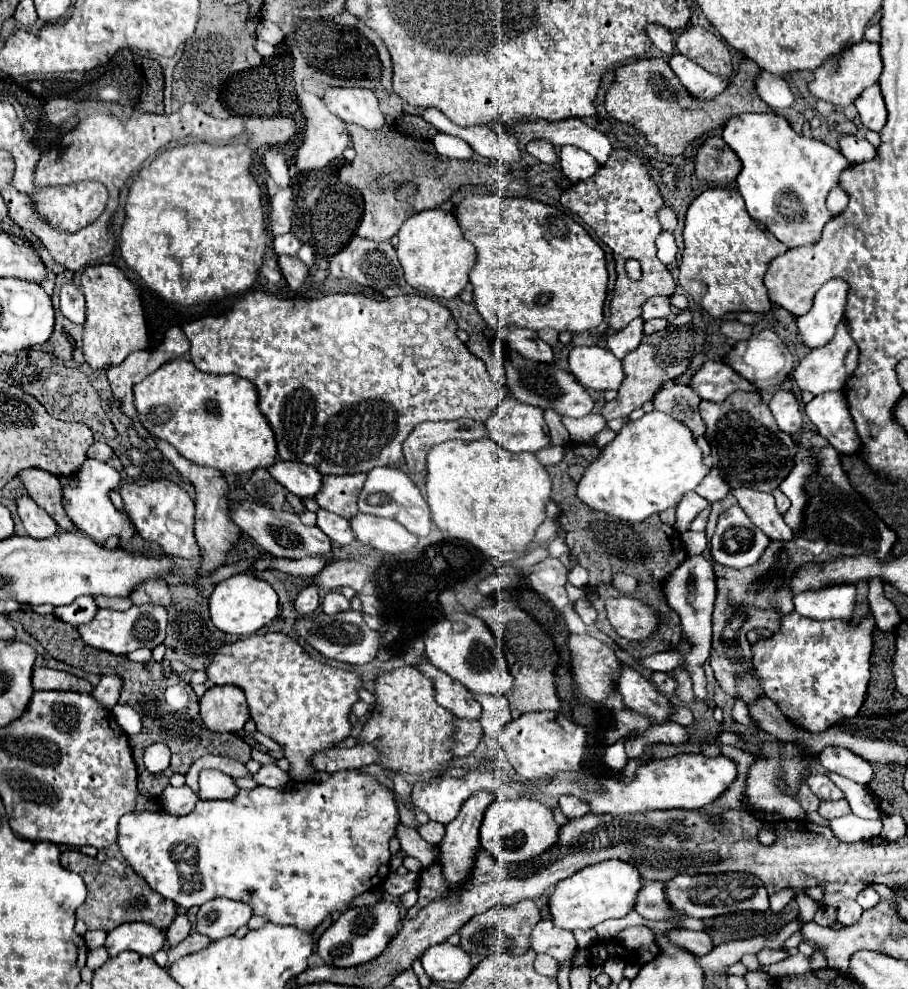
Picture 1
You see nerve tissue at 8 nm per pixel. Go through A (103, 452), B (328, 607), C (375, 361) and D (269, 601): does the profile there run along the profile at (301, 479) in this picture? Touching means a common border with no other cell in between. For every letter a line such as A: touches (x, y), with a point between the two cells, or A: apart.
A: apart
B: apart
C: touches (302, 463)
D: apart

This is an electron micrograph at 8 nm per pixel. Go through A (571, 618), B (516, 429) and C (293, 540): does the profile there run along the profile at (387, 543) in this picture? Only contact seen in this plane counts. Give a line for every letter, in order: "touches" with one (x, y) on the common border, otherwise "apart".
A: apart
B: apart
C: apart

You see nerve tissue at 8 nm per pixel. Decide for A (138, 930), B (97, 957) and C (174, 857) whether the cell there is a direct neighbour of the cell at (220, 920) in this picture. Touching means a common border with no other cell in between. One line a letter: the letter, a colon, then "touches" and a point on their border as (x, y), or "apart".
A: apart
B: apart
C: touches (231, 899)

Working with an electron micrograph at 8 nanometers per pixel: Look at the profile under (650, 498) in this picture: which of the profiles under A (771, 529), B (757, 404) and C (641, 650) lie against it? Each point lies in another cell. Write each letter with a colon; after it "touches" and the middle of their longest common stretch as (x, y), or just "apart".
A: apart
B: touches (709, 465)
C: touches (596, 508)

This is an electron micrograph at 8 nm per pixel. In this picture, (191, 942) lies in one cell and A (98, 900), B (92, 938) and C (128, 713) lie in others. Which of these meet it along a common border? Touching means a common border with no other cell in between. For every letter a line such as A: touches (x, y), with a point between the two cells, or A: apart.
A: apart
B: apart
C: apart

